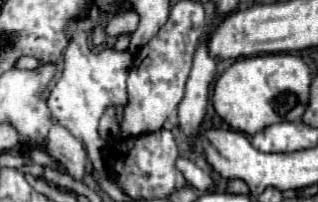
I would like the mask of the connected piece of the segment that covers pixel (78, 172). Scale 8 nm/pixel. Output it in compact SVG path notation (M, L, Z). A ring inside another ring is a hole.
M59 125L59 129L51 129L47 135L47 149L49 153L59 159L67 173L77 179L83 181L83 177L87 175L87 151L83 147L83 143L79 143L79 139L75 139L67 129Z

